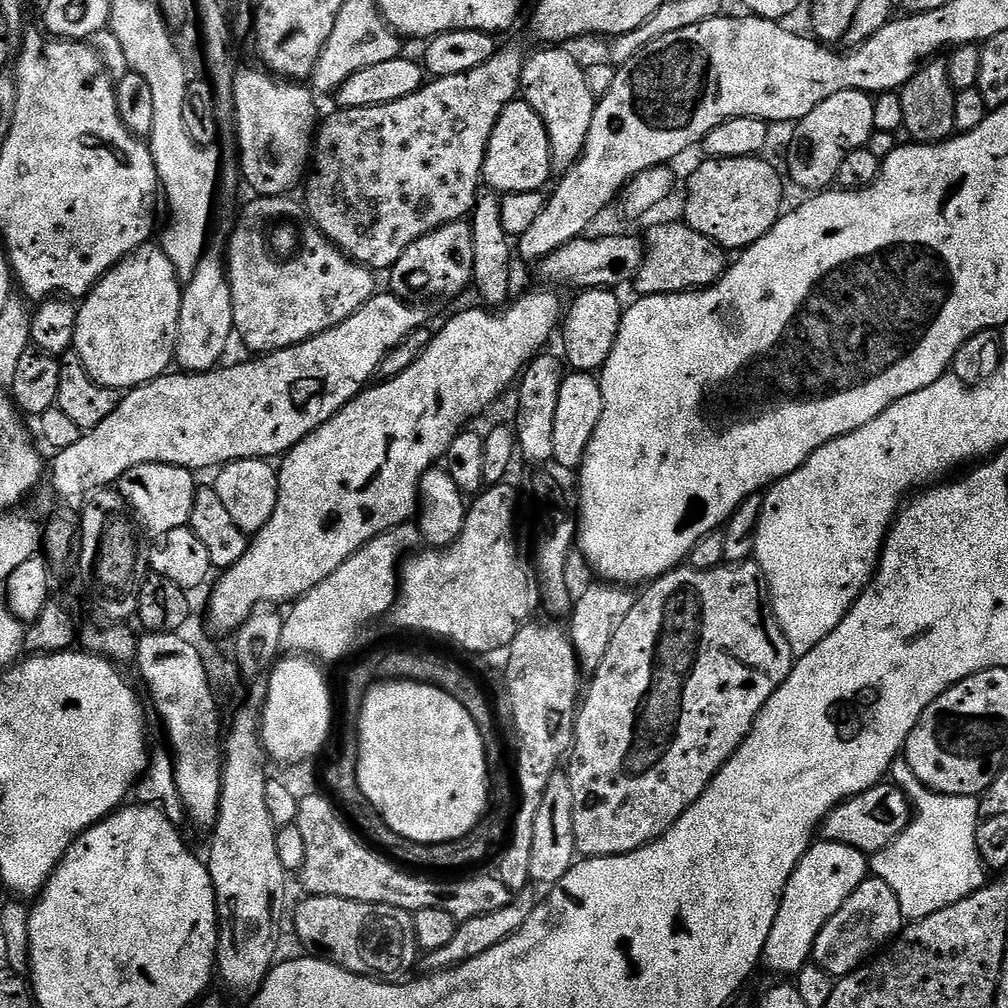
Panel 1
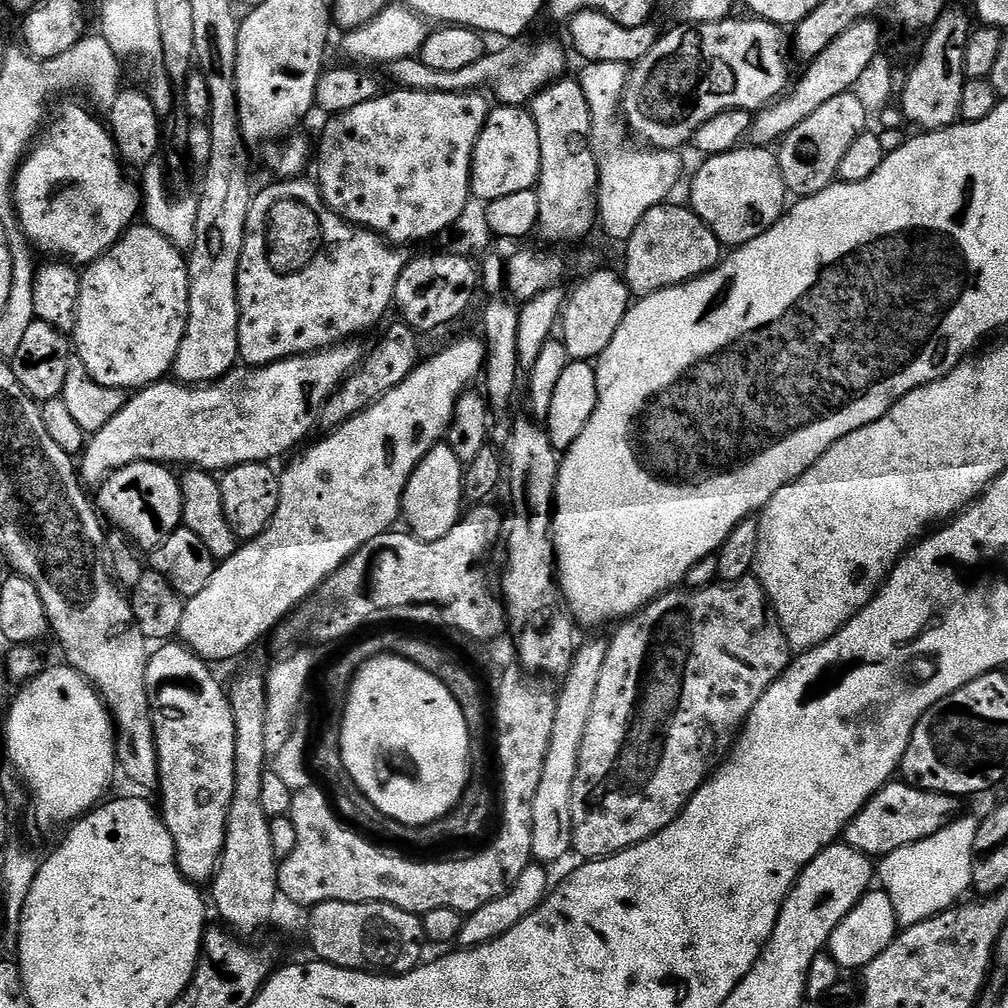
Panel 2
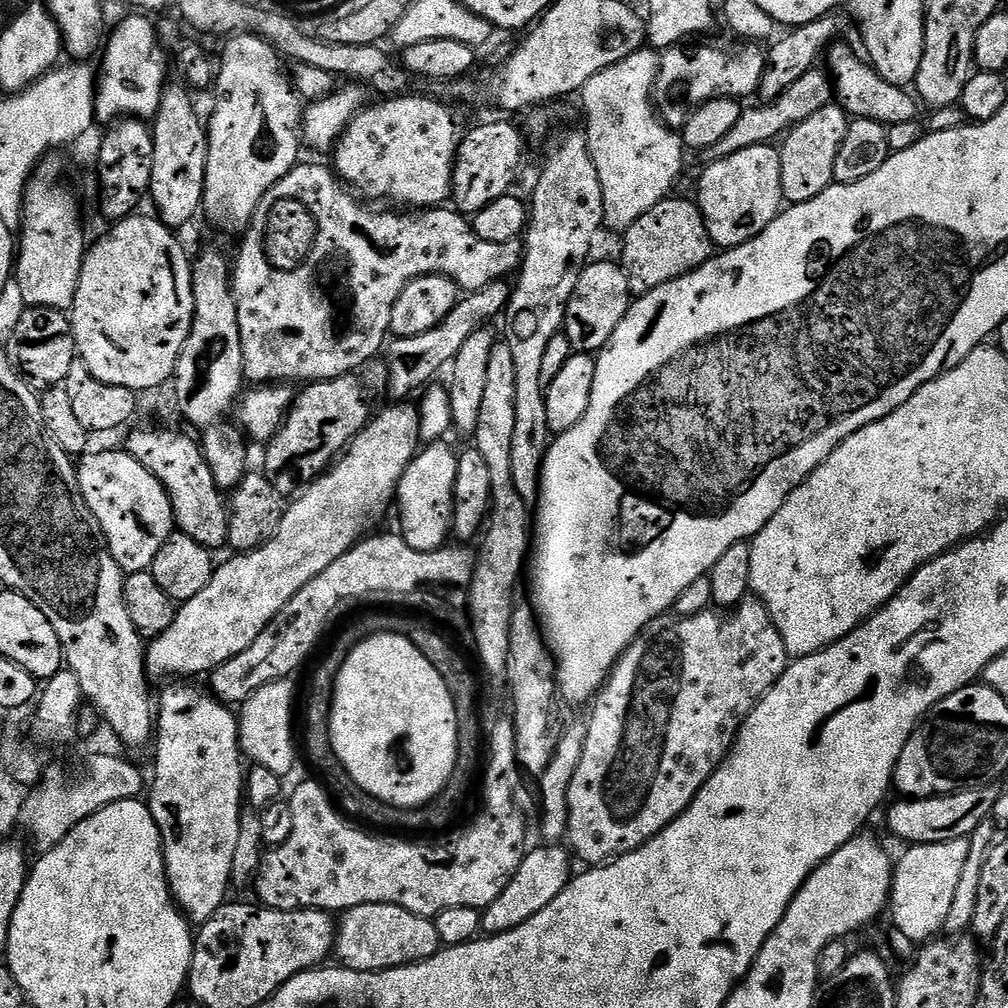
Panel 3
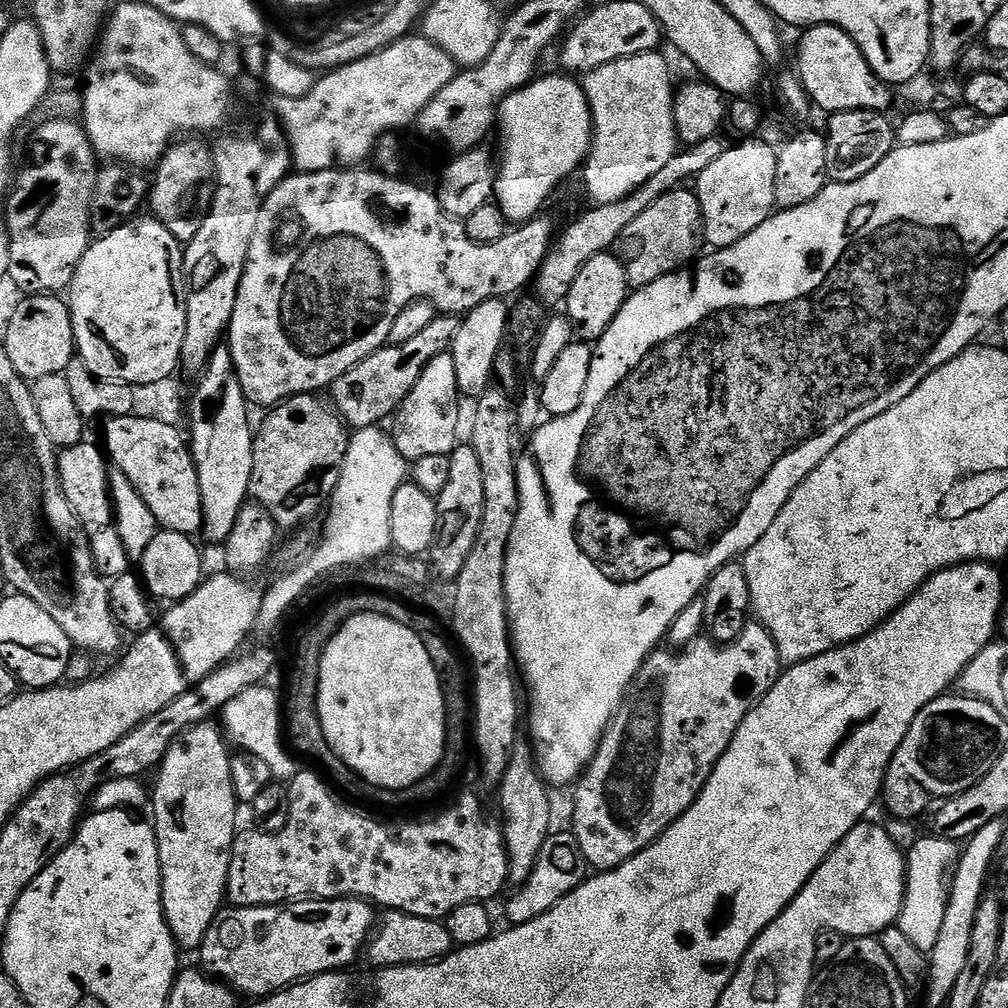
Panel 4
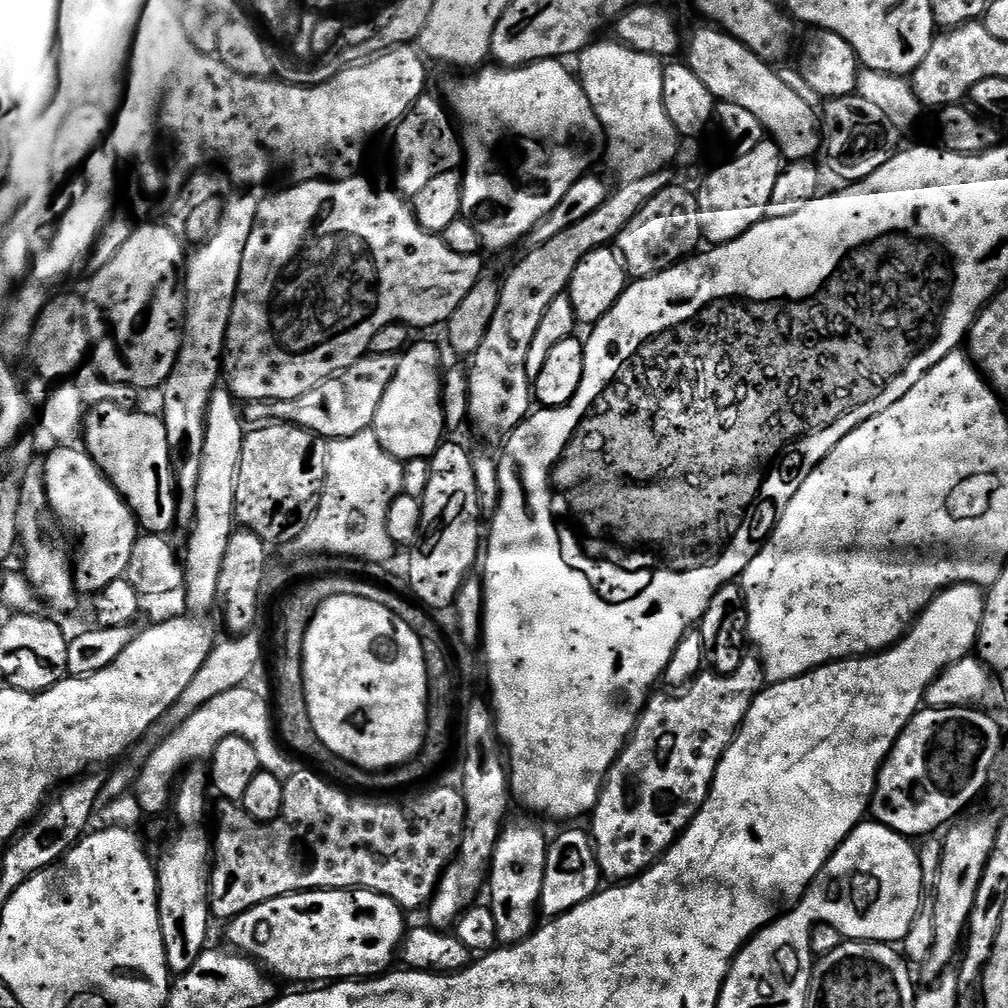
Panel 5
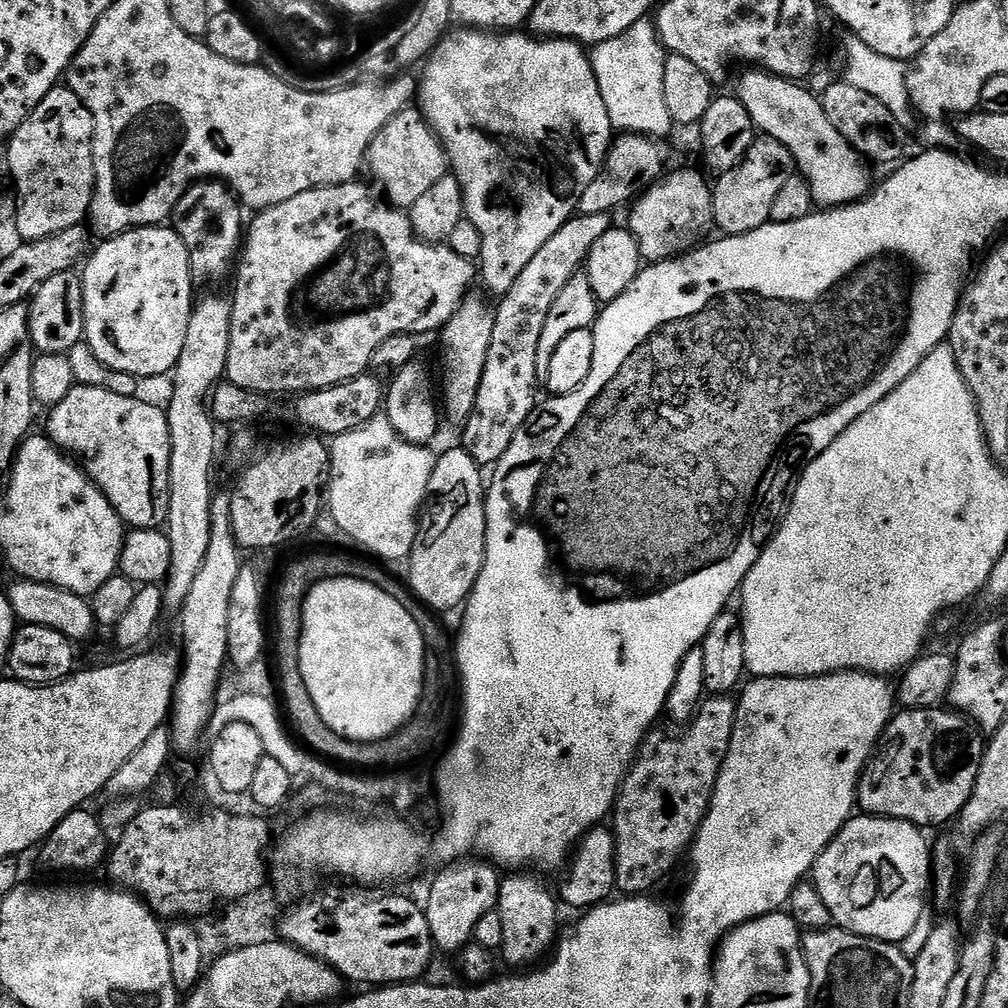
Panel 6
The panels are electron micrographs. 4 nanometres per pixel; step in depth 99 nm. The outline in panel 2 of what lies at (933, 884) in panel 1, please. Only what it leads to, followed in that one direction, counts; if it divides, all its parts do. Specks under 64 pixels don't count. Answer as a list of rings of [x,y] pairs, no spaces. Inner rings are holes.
[[[961,815],[945,828],[939,828],[934,834],[922,838],[922,842],[902,846],[879,861],[878,884],[880,880],[879,887],[890,898],[890,902],[894,902],[897,925],[917,924],[936,916],[945,908],[953,907],[963,897],[960,895],[971,889],[970,830],[975,829],[977,824],[977,817]]]

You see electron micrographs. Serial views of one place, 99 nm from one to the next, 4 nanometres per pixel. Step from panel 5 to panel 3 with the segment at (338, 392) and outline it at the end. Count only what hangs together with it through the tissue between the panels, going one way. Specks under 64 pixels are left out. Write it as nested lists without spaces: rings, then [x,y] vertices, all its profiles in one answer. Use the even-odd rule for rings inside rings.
[[[495,280],[481,292],[467,293],[457,302],[454,310],[450,310],[450,314],[446,314],[446,318],[442,318],[442,322],[434,326],[434,330],[426,330],[426,334],[418,334],[405,340],[397,339],[392,348],[392,357],[388,360],[388,392],[393,396],[391,399],[396,402],[407,401],[411,392],[419,393],[425,386],[431,385],[437,379],[435,376],[443,368],[445,371],[455,360],[462,345],[479,328],[491,325],[491,320],[507,309],[509,295],[509,281]]]

